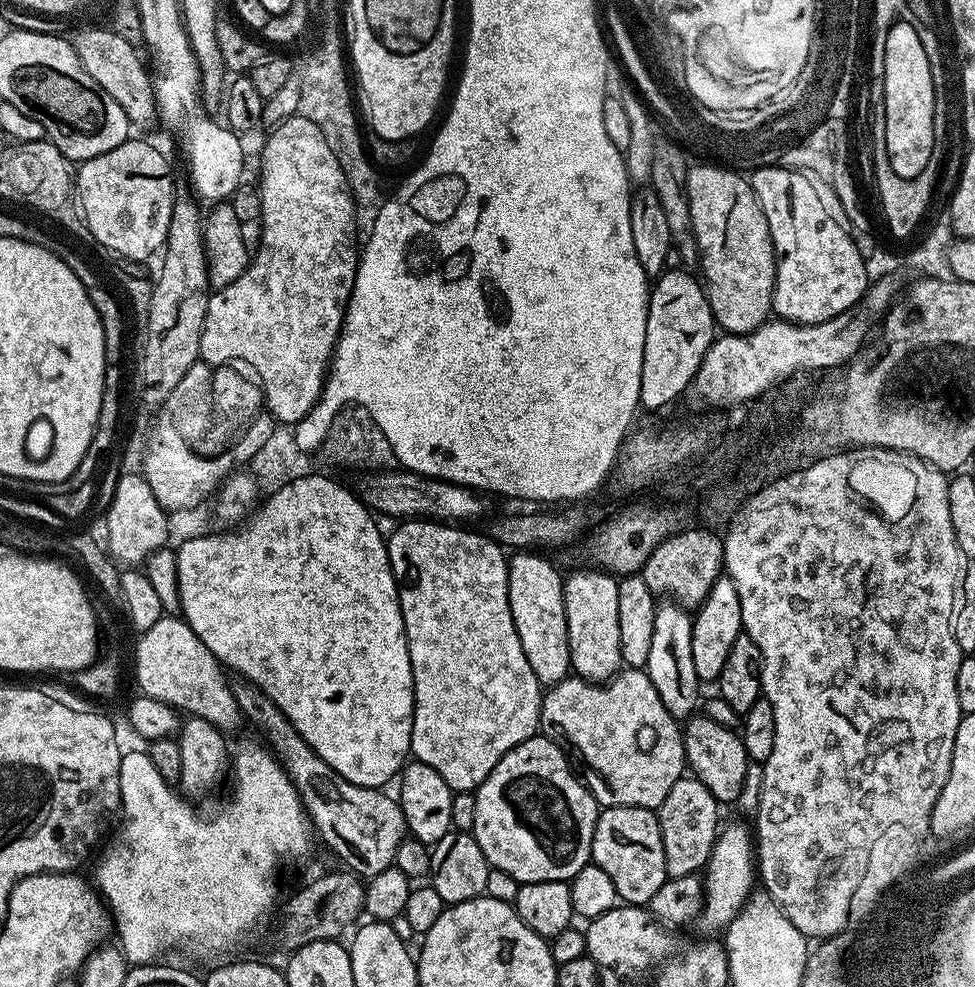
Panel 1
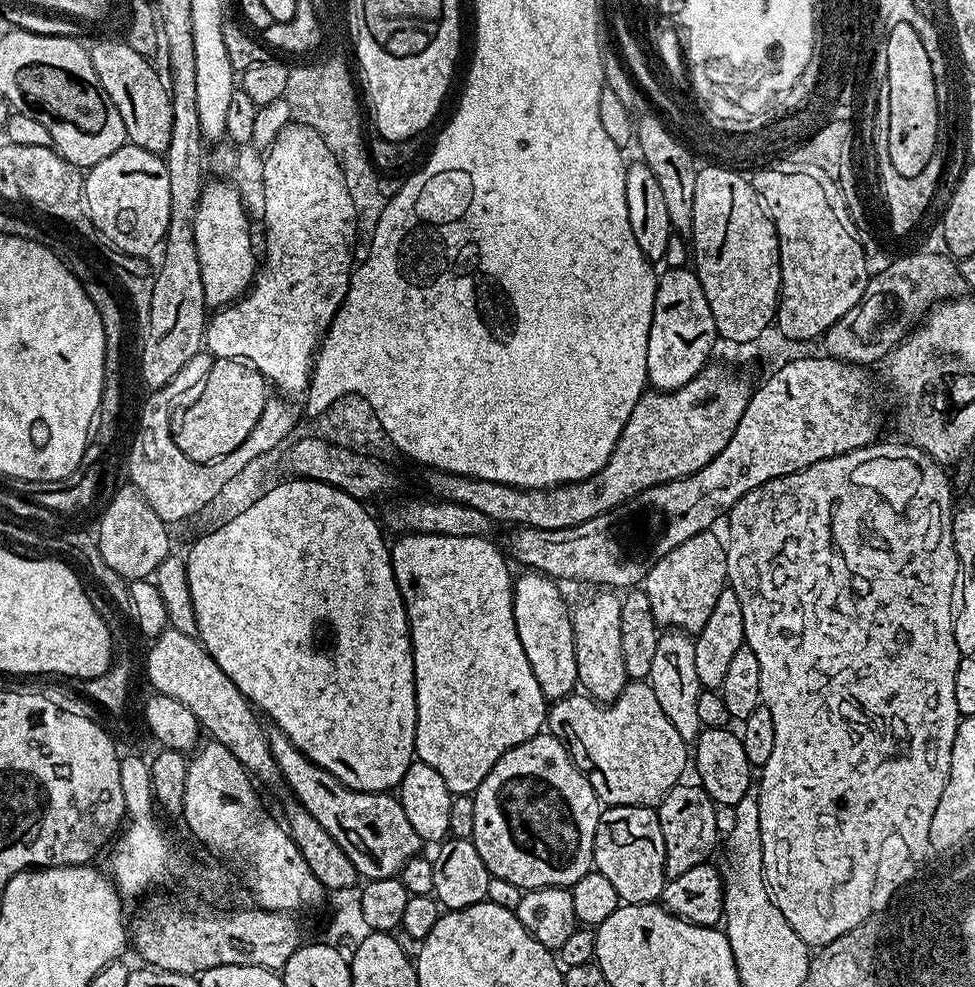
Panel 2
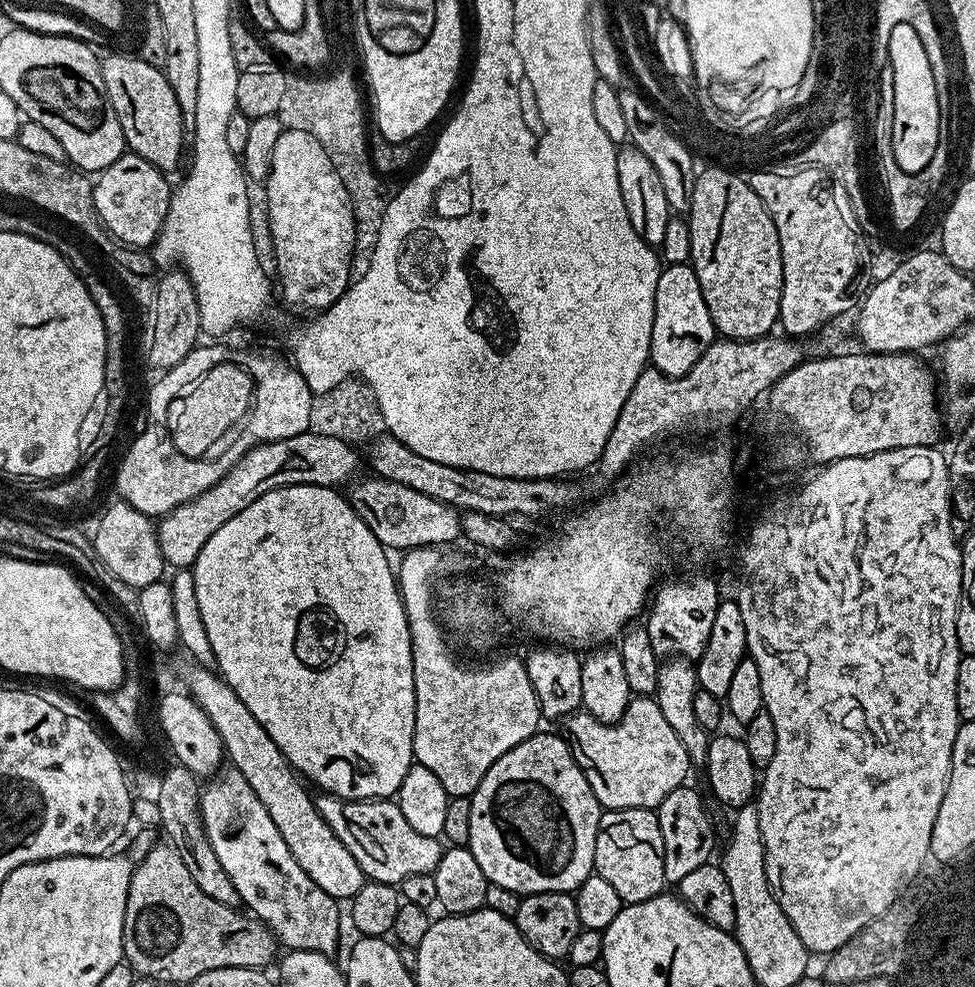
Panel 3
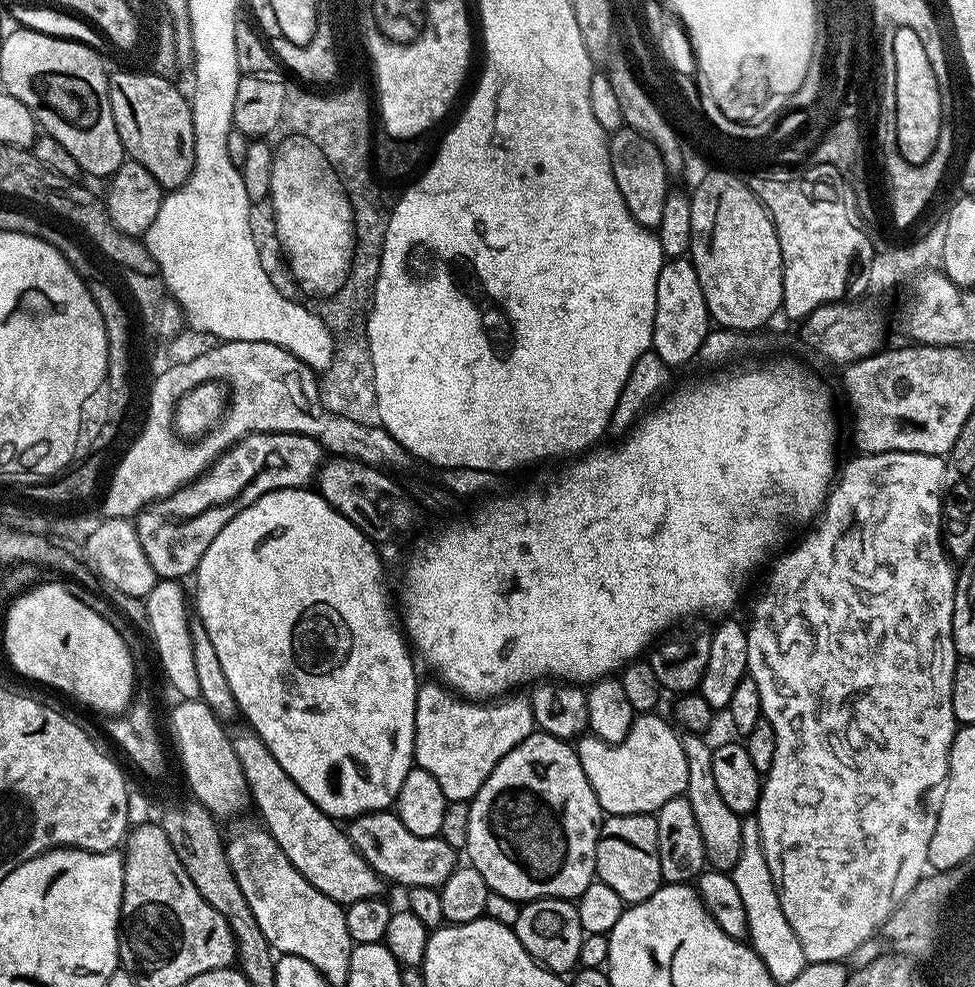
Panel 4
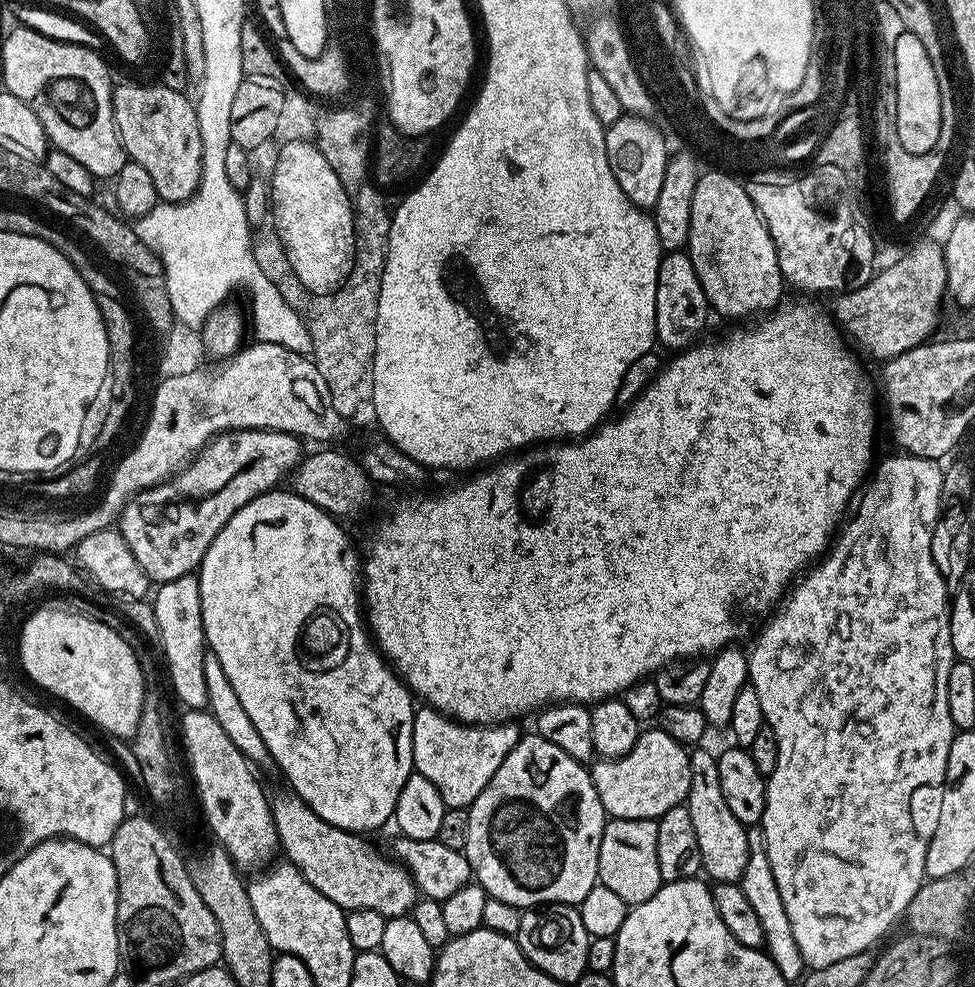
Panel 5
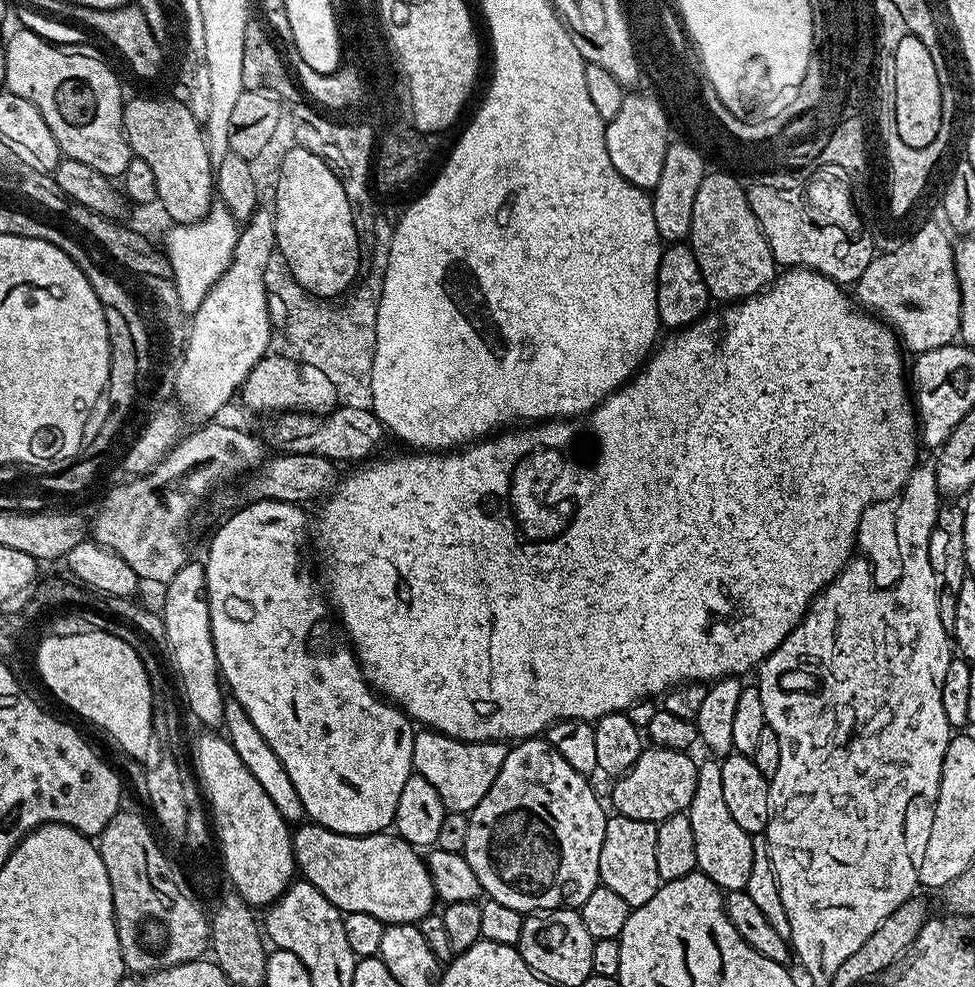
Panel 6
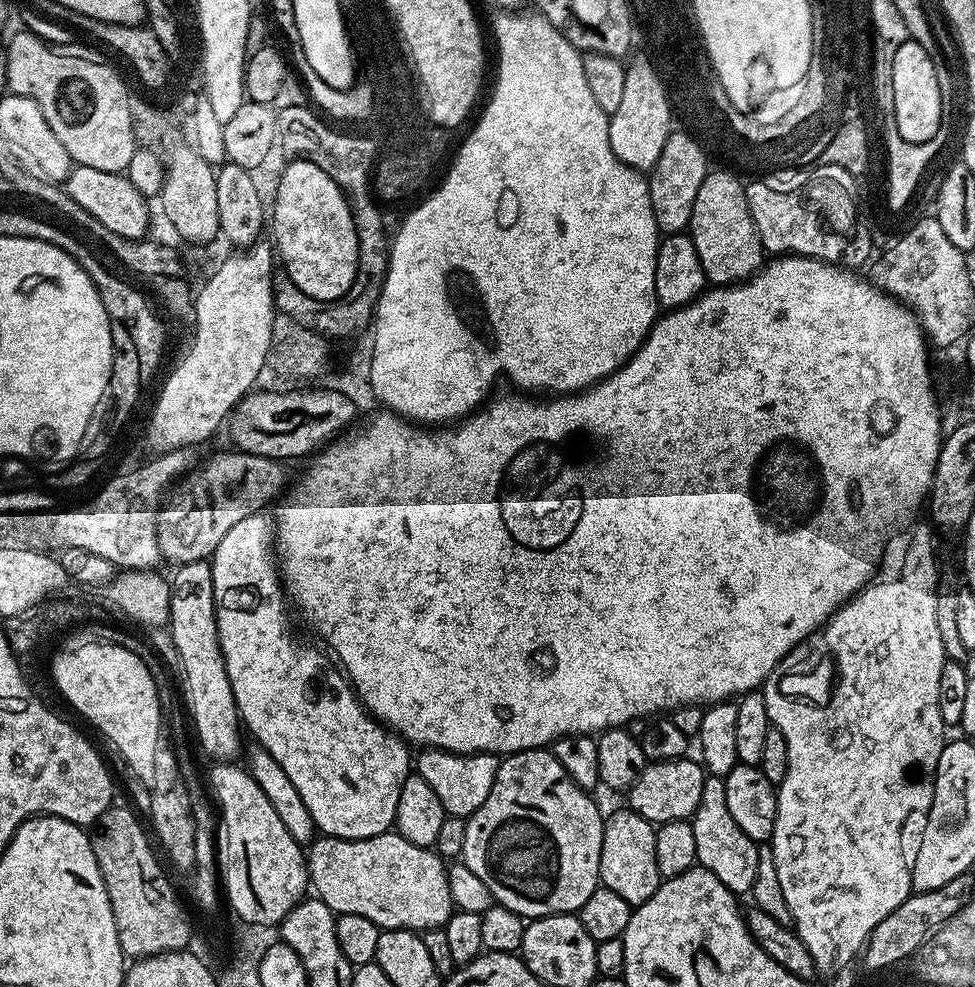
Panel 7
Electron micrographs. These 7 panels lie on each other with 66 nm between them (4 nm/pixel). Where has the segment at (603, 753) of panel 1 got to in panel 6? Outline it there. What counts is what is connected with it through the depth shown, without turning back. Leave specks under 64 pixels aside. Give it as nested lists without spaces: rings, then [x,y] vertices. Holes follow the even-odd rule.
[[[655,746],[645,747],[644,753],[640,755],[638,762],[634,762],[631,770],[625,772],[613,783],[616,784],[612,788],[612,804],[616,807],[613,809],[626,818],[638,818],[651,824],[656,824],[679,812],[687,813],[690,802],[694,798],[694,786],[698,782],[698,774],[696,773],[698,764],[695,759],[692,761],[690,757],[688,752]]]

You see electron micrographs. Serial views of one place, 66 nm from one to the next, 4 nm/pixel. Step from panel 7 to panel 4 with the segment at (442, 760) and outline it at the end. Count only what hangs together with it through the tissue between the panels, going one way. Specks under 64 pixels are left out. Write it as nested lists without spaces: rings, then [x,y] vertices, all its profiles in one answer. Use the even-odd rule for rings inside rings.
[[[439,682],[421,683],[416,689],[415,767],[426,770],[442,790],[445,801],[471,802],[486,778],[514,746],[534,731],[532,706],[527,695],[505,694],[491,702],[465,700]]]

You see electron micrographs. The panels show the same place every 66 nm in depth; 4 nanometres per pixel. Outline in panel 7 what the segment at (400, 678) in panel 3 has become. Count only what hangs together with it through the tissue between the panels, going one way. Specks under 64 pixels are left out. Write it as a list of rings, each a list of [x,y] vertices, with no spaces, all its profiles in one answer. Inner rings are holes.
[[[256,512],[250,518],[242,518],[238,526],[234,526],[218,542],[218,550],[210,557],[212,577],[214,578],[214,602],[216,603],[216,625],[218,626],[218,642],[222,650],[222,658],[226,662],[226,674],[230,678],[230,686],[234,690],[234,702],[239,719],[252,731],[251,739],[261,744],[268,753],[286,770],[286,778],[294,782],[298,794],[302,794],[302,802],[306,802],[306,810],[310,810],[310,818],[314,818],[317,829],[325,836],[337,836],[343,840],[361,840],[377,836],[389,831],[396,823],[398,810],[398,794],[402,794],[402,782],[410,774],[410,756],[408,760],[409,745],[399,734],[387,729],[376,717],[371,716],[361,704],[345,673],[339,667],[331,668],[328,660],[316,648],[307,648],[294,633],[288,629],[288,612],[290,604],[284,595],[282,581],[278,571],[278,557],[274,551],[274,520],[271,515]]]

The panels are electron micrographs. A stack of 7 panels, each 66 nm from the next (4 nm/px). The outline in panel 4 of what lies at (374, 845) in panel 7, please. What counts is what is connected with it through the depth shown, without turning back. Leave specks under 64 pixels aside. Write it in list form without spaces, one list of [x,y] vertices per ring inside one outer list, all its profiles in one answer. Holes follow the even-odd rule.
[[[251,730],[243,731],[232,736],[234,754],[238,754],[238,762],[242,762],[242,774],[248,783],[251,803],[254,808],[256,804],[257,810],[260,811],[260,816],[264,819],[261,820],[263,827],[267,828],[268,833],[274,838],[274,842],[278,842],[278,846],[282,846],[282,854],[286,854],[286,858],[290,858],[293,866],[335,904],[347,906],[362,898],[380,896],[383,893],[383,888],[386,887],[385,881],[367,864],[366,858],[351,843],[347,831],[331,816],[318,810],[318,806],[314,806],[314,802],[310,802],[310,798],[306,798],[306,794],[302,794],[302,790],[298,790],[294,778],[290,778],[286,774],[286,770],[282,770],[278,758],[274,758],[274,754],[270,754],[270,750],[262,742],[260,736]]]

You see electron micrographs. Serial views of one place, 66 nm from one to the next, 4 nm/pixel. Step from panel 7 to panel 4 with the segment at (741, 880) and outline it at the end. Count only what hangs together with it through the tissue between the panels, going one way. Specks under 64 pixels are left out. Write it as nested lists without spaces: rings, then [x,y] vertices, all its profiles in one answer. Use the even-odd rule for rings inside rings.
[[[688,734],[683,737],[684,753],[686,754],[686,795],[690,806],[694,809],[694,818],[698,821],[698,828],[702,830],[702,842],[704,843],[704,855],[707,863],[713,869],[730,870],[734,862],[738,862],[738,854],[742,852],[742,817],[722,799],[718,791],[718,781],[714,779],[714,758],[712,757],[713,745],[704,741],[700,734]]]

